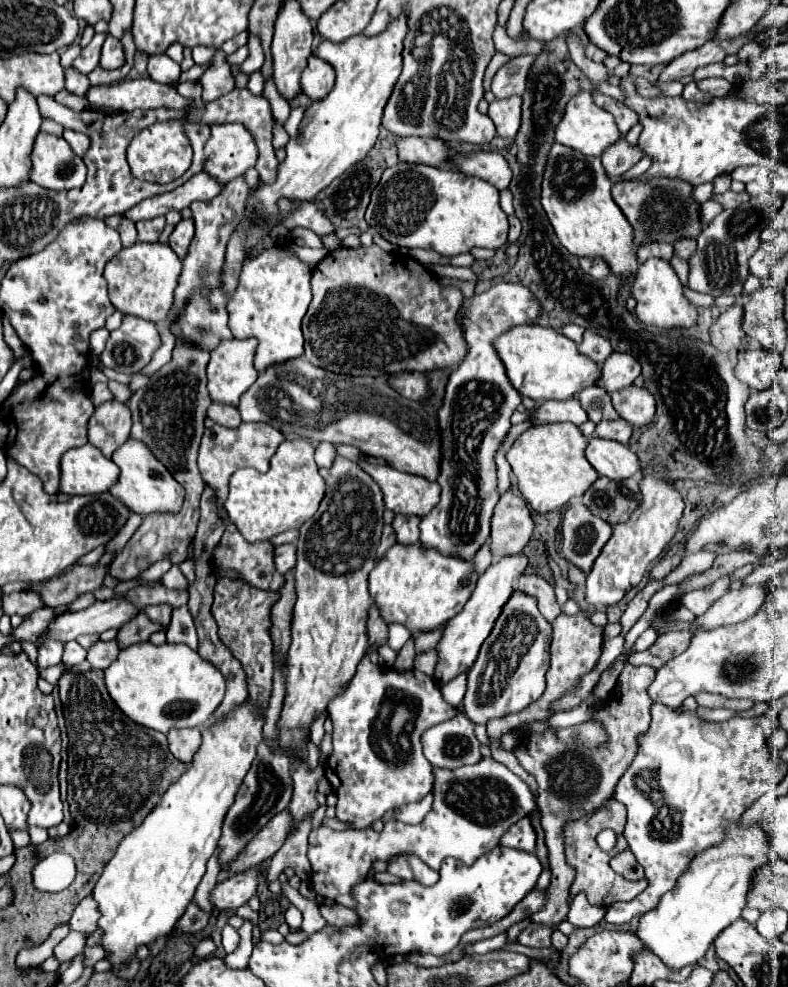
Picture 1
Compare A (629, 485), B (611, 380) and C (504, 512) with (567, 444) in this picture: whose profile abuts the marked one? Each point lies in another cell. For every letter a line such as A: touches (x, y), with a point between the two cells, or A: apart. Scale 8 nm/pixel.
A: touches (589, 487)
B: apart
C: touches (525, 501)

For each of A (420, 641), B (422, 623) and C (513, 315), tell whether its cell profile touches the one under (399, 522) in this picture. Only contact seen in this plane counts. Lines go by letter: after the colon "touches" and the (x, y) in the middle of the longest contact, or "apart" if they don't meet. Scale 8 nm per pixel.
A: apart
B: touches (407, 545)
C: touches (419, 529)

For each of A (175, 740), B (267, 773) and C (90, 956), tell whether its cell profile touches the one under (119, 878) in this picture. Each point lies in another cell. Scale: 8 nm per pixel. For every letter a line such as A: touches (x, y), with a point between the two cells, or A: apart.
A: touches (198, 747)
B: touches (236, 793)
C: touches (105, 950)

